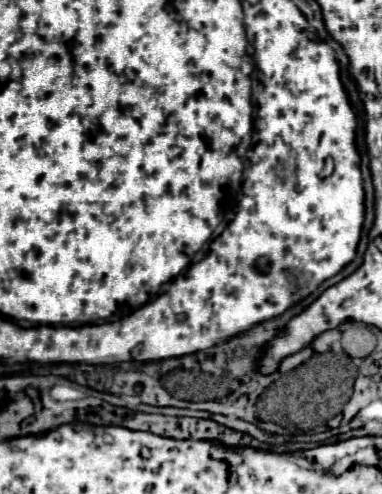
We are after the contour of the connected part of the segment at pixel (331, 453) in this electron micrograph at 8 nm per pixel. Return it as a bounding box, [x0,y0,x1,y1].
[304,439,364,467]

